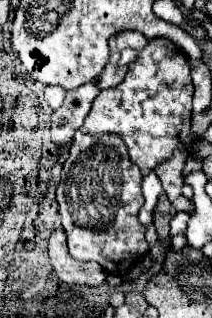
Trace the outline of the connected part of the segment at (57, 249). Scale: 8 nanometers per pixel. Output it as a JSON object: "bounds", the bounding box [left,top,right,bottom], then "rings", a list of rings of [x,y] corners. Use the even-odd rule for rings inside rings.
{"bounds":[48,230,106,286],"rings":[[[64,230],[52,232],[48,242],[48,254],[58,280],[64,284],[100,286],[106,280],[102,266],[98,266],[96,262],[78,262],[68,254]]]}

